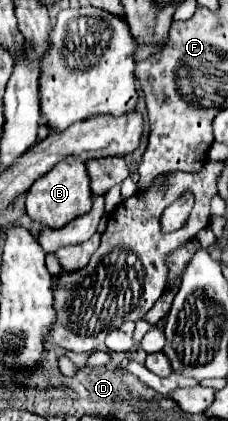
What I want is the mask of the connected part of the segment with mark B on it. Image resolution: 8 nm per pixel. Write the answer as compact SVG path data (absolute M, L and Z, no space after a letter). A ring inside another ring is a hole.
M63 158L63 162L59 162L53 170L49 170L45 176L35 180L35 184L27 192L29 218L51 228L69 224L81 214L87 214L91 206L93 206L93 194L89 186L89 174L85 162L79 162L79 158Z

